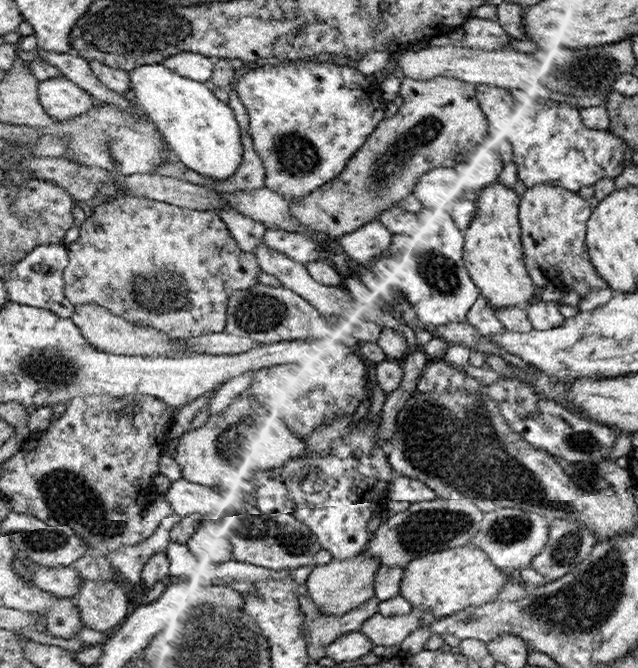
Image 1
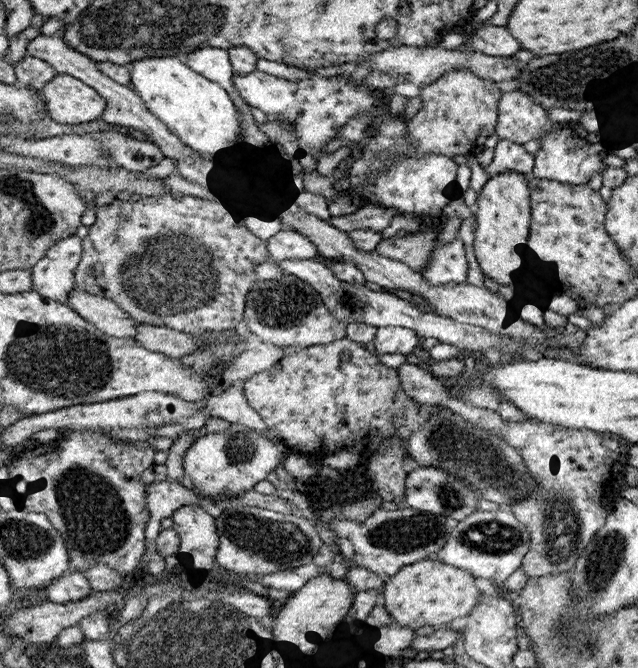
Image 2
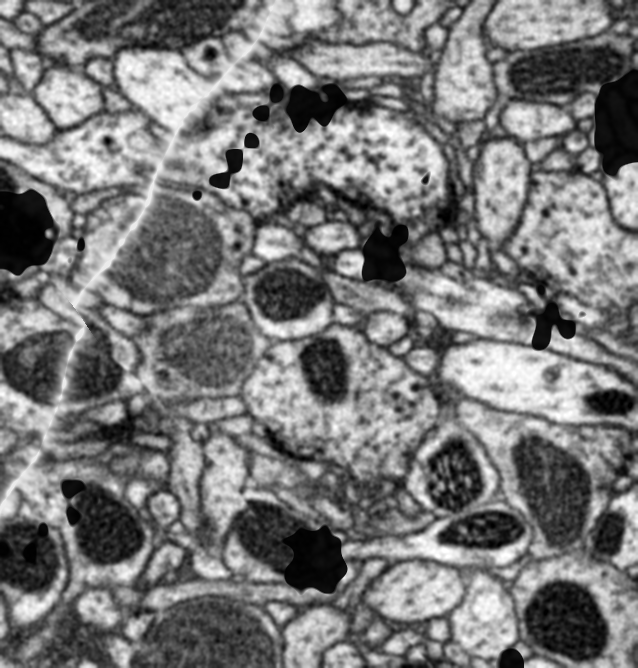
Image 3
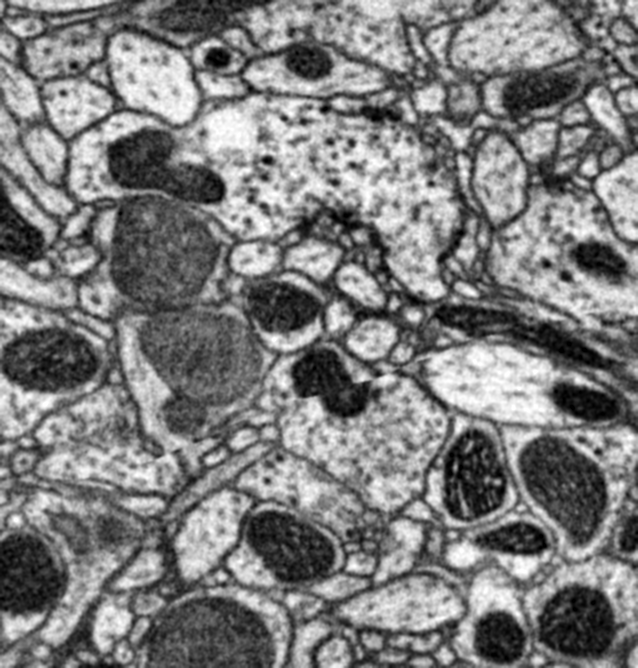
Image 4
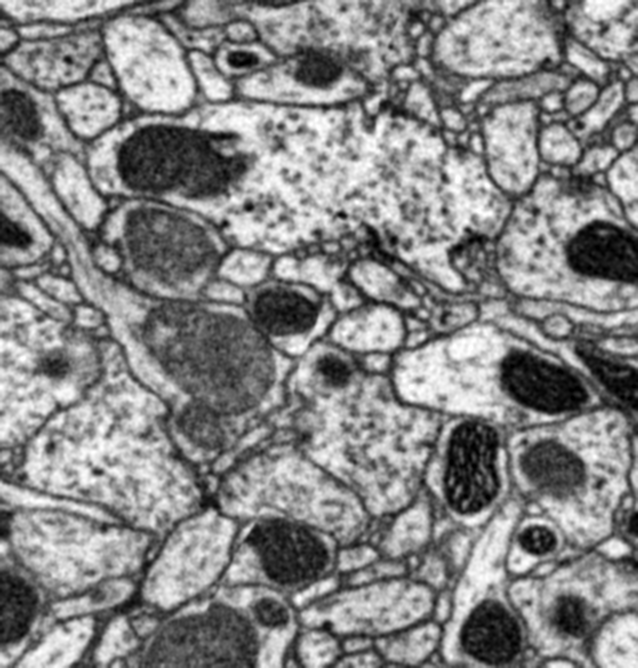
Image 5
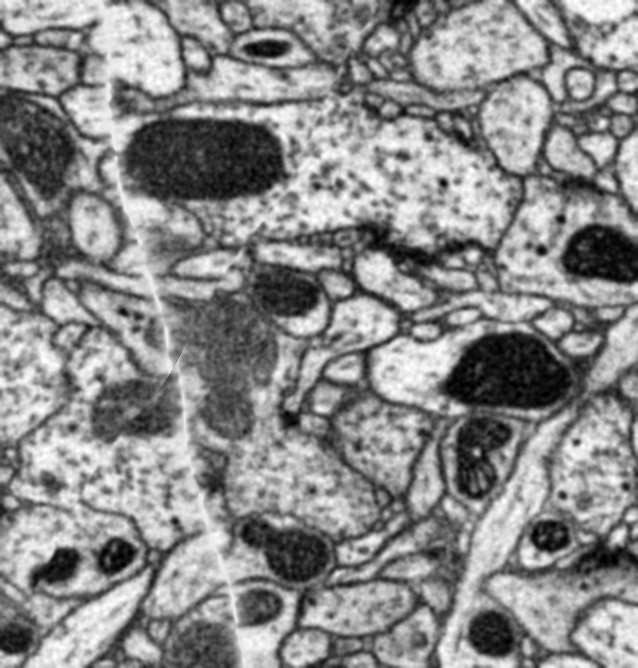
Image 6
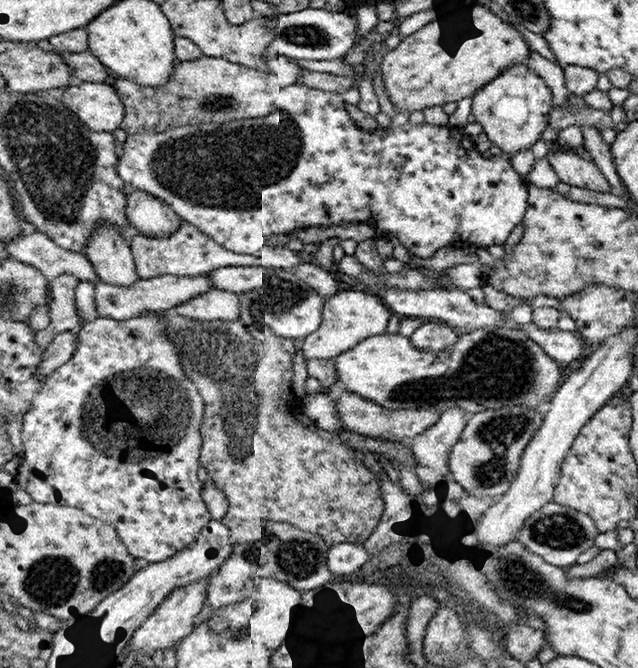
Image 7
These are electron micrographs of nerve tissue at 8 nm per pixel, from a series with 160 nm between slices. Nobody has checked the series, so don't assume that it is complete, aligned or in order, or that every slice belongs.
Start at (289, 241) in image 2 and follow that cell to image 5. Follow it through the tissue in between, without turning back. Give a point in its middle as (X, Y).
(245, 268)

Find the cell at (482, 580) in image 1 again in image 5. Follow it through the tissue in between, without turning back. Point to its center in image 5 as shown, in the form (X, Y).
(398, 604)

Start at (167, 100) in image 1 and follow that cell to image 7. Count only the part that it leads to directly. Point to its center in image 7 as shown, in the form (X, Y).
(134, 38)

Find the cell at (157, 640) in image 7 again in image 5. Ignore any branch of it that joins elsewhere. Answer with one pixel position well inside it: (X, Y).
(198, 552)

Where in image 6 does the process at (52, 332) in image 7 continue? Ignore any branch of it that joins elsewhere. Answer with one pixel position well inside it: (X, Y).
(58, 304)

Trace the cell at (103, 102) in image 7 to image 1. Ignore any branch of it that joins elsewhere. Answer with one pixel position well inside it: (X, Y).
(64, 100)

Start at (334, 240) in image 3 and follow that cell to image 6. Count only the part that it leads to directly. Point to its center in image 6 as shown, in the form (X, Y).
(311, 258)

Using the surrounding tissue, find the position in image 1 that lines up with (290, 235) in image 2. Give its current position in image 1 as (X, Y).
(279, 239)

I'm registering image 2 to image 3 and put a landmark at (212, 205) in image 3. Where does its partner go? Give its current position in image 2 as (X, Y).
(216, 215)

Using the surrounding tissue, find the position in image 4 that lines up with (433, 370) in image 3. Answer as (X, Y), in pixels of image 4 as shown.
(446, 377)

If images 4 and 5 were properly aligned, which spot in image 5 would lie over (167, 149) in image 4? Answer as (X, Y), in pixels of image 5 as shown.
(174, 153)

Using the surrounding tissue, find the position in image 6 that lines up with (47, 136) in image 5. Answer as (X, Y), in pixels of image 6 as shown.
(46, 141)

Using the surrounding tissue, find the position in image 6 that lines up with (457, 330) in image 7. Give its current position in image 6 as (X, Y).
(460, 328)

